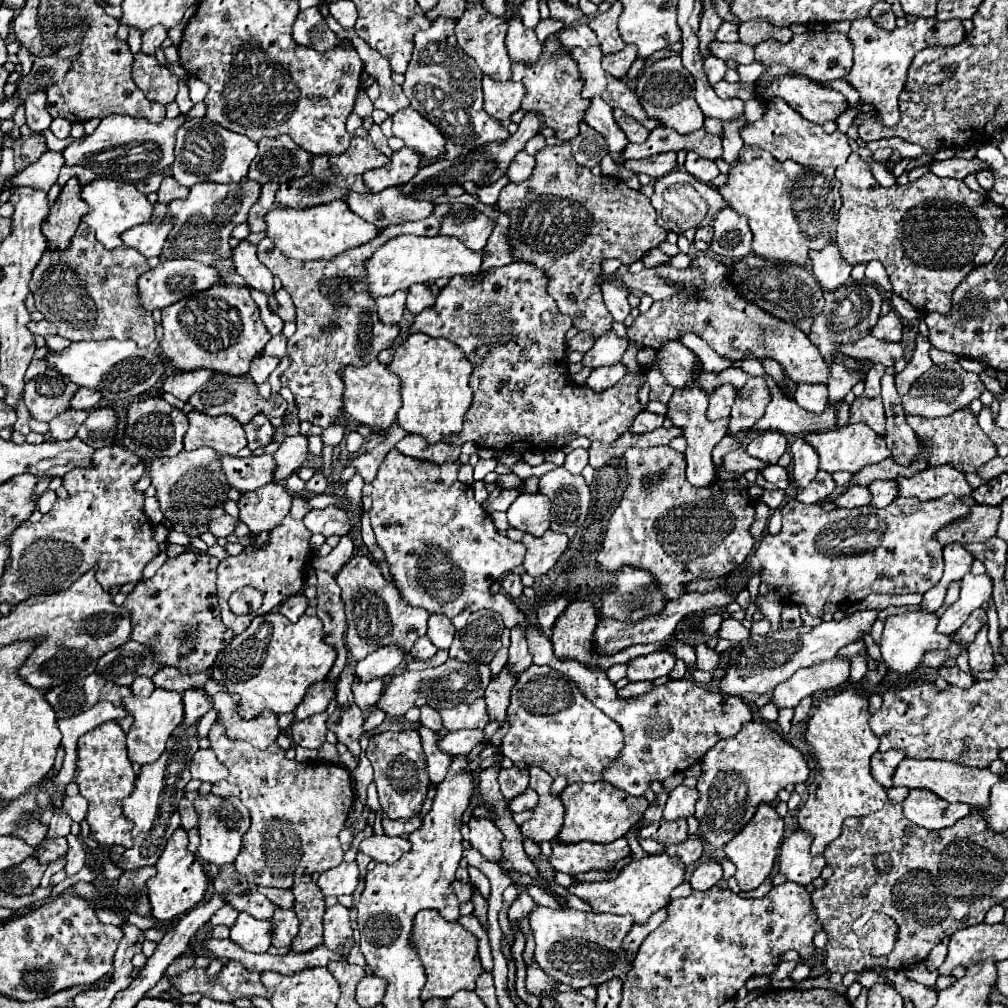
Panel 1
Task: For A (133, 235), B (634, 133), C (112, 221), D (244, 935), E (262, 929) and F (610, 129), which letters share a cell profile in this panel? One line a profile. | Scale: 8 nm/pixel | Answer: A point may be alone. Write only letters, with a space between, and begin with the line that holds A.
A
B
C
D E
F

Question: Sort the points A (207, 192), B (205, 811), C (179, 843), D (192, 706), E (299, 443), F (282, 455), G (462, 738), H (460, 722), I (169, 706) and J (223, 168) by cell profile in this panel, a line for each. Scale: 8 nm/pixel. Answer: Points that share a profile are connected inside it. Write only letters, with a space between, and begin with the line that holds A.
A
B
C
D
E F
G
H
I
J

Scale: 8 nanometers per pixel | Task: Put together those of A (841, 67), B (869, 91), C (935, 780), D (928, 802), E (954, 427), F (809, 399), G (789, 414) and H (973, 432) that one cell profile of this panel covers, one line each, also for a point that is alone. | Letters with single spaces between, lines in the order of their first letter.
A
B
C
D
E H
F
G

